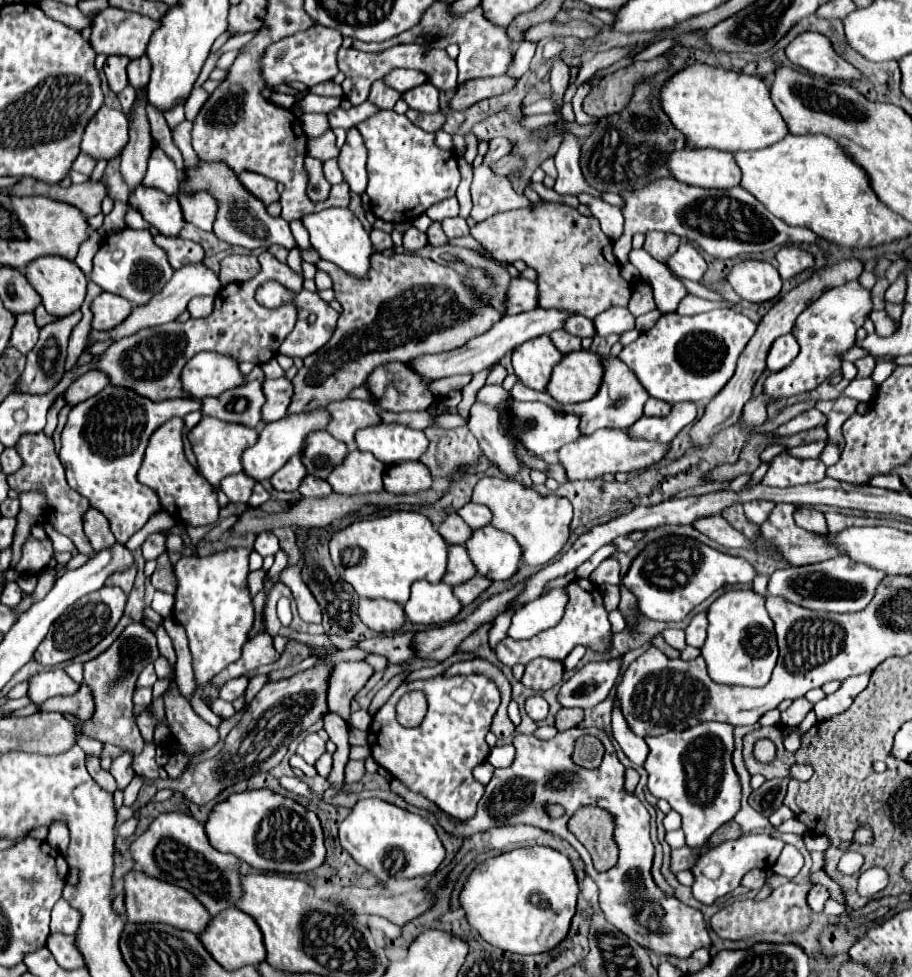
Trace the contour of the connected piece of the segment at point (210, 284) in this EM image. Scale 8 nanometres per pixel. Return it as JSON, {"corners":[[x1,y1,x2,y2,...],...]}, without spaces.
{"corners":[[204,263,200,265,186,265,184,269,178,269,172,279,164,285,164,289,160,293,156,293,156,297,152,297,152,301,148,301,148,305,140,305,140,307,134,307,132,313,128,315,126,321,122,321,120,325,116,325,114,329,108,329,108,331,92,331,90,333,90,339,94,343,100,343,100,341,120,341,128,335,134,335,138,333,140,329,146,329,146,327,156,327,156,325,164,325,168,321,174,321,182,311,186,311,186,305,192,297,196,295,216,295,220,291,220,281,218,277,214,275,212,269,208,269]]}

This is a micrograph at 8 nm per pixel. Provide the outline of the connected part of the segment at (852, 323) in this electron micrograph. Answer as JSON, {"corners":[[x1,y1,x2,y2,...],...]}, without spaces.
{"corners":[[848,281,840,287,828,289,822,293,818,301,812,301,810,307,806,307,792,329,792,335,796,335,800,345,800,355,782,371,772,373,764,383,764,393,770,399,778,397,790,397,804,391,814,389,822,381,826,381,836,369,840,369,838,353,848,351,852,347,852,341,856,339,856,329,860,329,872,311,872,293,870,289,864,289,858,281]]}

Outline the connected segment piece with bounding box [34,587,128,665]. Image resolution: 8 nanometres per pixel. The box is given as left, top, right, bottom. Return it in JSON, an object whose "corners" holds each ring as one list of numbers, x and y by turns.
{"corners":[[102,587,102,589,86,595,84,599,76,601,52,625,52,629,48,631,44,641,34,651,34,659,40,665,58,665,58,663,74,659,80,653,90,651,94,645,98,645,118,625,122,613,124,613,126,601,128,601,128,595,120,587]]}

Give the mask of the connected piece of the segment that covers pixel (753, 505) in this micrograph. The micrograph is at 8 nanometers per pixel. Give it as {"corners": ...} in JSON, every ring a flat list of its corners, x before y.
{"corners":[[750,501,750,503,744,503,744,513,746,517,752,521,752,523,758,523,762,525,766,519,768,519,768,513,774,509,772,503,768,501]]}

